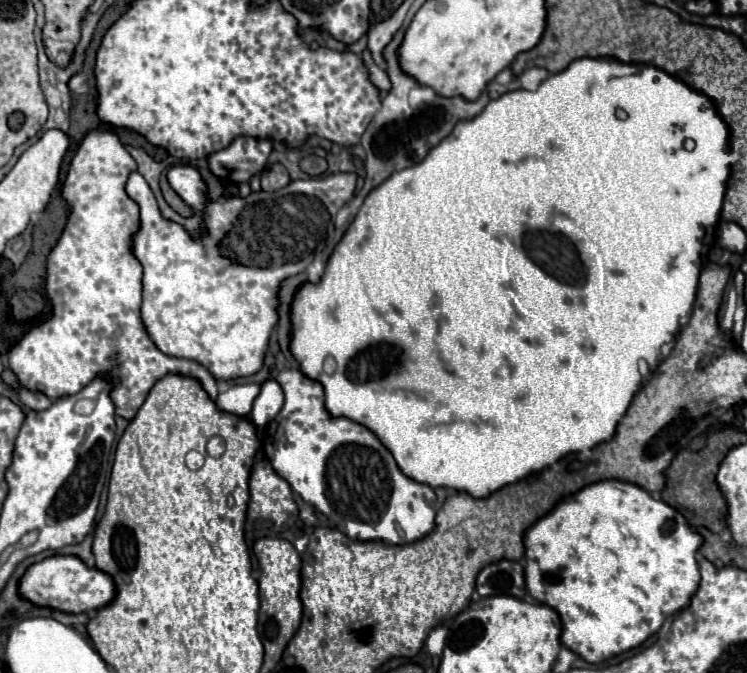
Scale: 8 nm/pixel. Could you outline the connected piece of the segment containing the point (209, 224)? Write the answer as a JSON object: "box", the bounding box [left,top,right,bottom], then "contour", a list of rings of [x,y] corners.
{"box":[127,164,357,380],"contour":[[[177,164],[169,170],[171,188],[189,206],[203,216],[205,232],[199,236],[189,234],[181,224],[165,220],[157,208],[157,200],[139,172],[127,180],[127,194],[141,208],[141,228],[133,242],[133,252],[143,264],[143,306],[141,318],[153,344],[167,356],[195,360],[205,366],[215,380],[233,380],[255,374],[263,366],[267,340],[277,324],[277,298],[275,292],[283,278],[303,272],[319,244],[317,238],[327,238],[331,232],[331,218],[339,208],[351,200],[357,186],[355,174],[329,174],[325,178],[293,180],[279,192],[251,192],[247,198],[231,196],[223,200],[209,200],[207,184],[199,170],[187,164]]]}

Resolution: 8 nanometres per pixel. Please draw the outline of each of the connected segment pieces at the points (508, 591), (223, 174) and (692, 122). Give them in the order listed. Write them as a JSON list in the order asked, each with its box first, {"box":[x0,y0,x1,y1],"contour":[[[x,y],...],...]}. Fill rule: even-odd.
[{"box":[477,560,525,596],"contour":[[[501,560],[495,564],[487,564],[477,576],[477,592],[481,596],[525,596],[525,576],[523,566],[519,562]]]},{"box":[209,136,273,182],"contour":[[[239,136],[221,152],[209,156],[209,168],[223,182],[247,182],[255,172],[261,172],[273,150],[269,138]]]},{"box":[289,58,731,498],"contour":[[[579,58],[579,60],[571,62],[569,68],[565,68],[563,72],[551,74],[547,80],[543,80],[537,90],[533,90],[533,92],[527,92],[527,90],[507,92],[507,94],[499,96],[497,100],[489,102],[483,108],[483,112],[479,116],[475,116],[473,120],[457,122],[453,132],[445,140],[441,140],[441,144],[437,144],[437,148],[433,148],[423,162],[419,162],[417,166],[405,168],[401,172],[395,172],[383,184],[379,184],[377,188],[373,188],[367,194],[367,198],[365,198],[361,210],[357,212],[355,220],[351,222],[347,232],[343,234],[343,238],[335,246],[333,254],[329,256],[321,280],[317,284],[307,280],[295,292],[293,302],[291,302],[291,314],[289,314],[289,318],[291,318],[289,350],[291,350],[293,358],[299,364],[299,370],[307,378],[317,380],[325,388],[325,408],[327,408],[327,412],[331,416],[335,416],[335,418],[343,416],[343,418],[349,418],[349,420],[369,428],[381,440],[381,444],[385,444],[385,448],[393,454],[397,466],[401,468],[401,472],[405,476],[409,476],[411,480],[417,480],[421,484],[429,484],[431,488],[437,488],[437,486],[455,488],[455,490],[471,494],[473,498],[485,498],[491,492],[499,490],[501,486],[513,484],[513,482],[529,476],[531,472],[543,470],[545,466],[549,466],[551,462],[559,460],[565,454],[581,452],[581,450],[593,448],[593,446],[613,438],[617,422],[623,418],[625,410],[631,404],[633,394],[639,390],[639,382],[641,382],[639,360],[647,360],[651,366],[655,366],[655,362],[659,358],[659,352],[661,352],[661,346],[671,342],[675,332],[677,332],[677,328],[679,328],[679,316],[693,308],[693,300],[695,300],[697,286],[699,286],[699,272],[701,272],[701,262],[703,262],[703,256],[705,256],[707,238],[715,238],[715,226],[717,226],[721,204],[723,204],[725,182],[727,182],[727,176],[729,176],[729,164],[731,164],[731,156],[729,156],[729,128],[721,120],[721,116],[715,112],[715,106],[713,106],[713,102],[707,96],[691,90],[689,86],[685,86],[677,78],[665,74],[659,68],[647,66],[647,64],[621,64],[621,62],[611,60],[611,58]],[[685,138],[691,138],[695,142],[693,150],[685,150],[683,148],[683,140]],[[557,234],[567,236],[575,244],[575,248],[577,248],[577,252],[581,256],[581,262],[587,268],[585,284],[563,284],[563,282],[557,280]],[[329,356],[335,362],[335,370],[331,374],[325,372],[325,360]]]}]

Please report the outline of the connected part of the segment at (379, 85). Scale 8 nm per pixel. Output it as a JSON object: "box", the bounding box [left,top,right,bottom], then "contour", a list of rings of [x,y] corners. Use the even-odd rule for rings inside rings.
{"box":[361,48,391,94],"contour":[[[367,48],[361,52],[361,58],[363,58],[365,68],[367,68],[367,72],[369,72],[369,80],[371,80],[371,84],[373,84],[381,94],[385,94],[385,92],[391,88],[391,82],[389,82],[385,70],[379,68],[379,66],[375,64],[375,60],[373,60],[373,56],[371,56],[371,52],[369,52]]]}

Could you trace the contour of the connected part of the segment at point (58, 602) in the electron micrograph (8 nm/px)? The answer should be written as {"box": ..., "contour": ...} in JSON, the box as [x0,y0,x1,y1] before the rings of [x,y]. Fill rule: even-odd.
{"box":[17,556,115,614],"contour":[[[49,556],[41,562],[35,562],[27,568],[23,578],[19,580],[17,592],[21,598],[29,600],[35,606],[45,606],[53,610],[61,610],[67,614],[79,614],[103,608],[115,596],[115,586],[109,574],[87,568],[77,556]]]}

